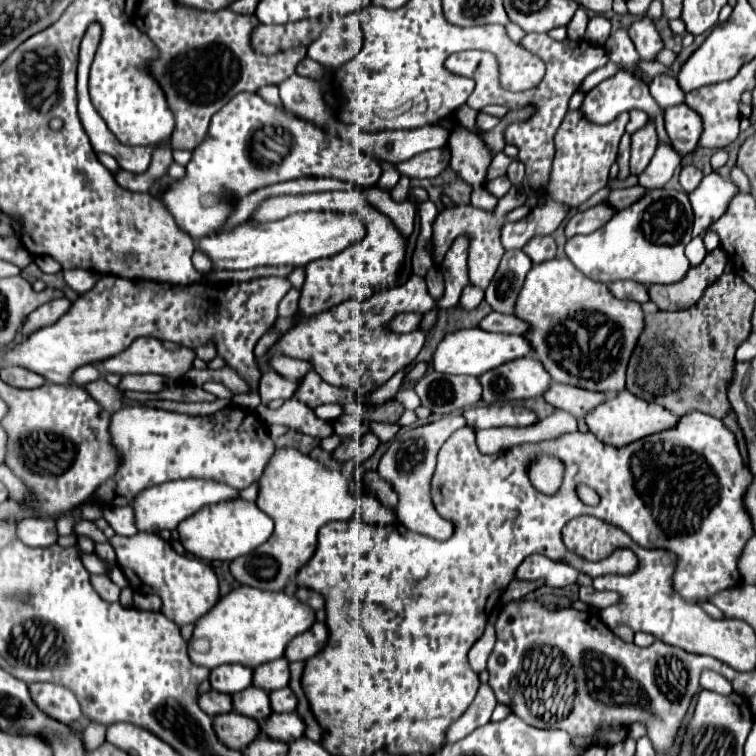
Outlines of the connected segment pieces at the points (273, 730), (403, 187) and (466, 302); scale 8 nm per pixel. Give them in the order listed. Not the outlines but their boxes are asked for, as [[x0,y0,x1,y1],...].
[[264,712,306,744],[390,176,410,200],[458,284,484,312]]

